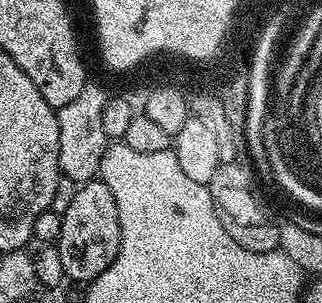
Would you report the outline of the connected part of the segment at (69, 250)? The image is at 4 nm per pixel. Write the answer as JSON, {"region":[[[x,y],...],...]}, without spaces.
{"region":[[[96,177],[90,182],[74,188],[75,196],[67,203],[63,211],[63,220],[59,223],[57,246],[61,253],[61,265],[64,276],[75,283],[90,285],[94,279],[113,261],[121,245],[121,221],[117,201],[103,180]]]}

